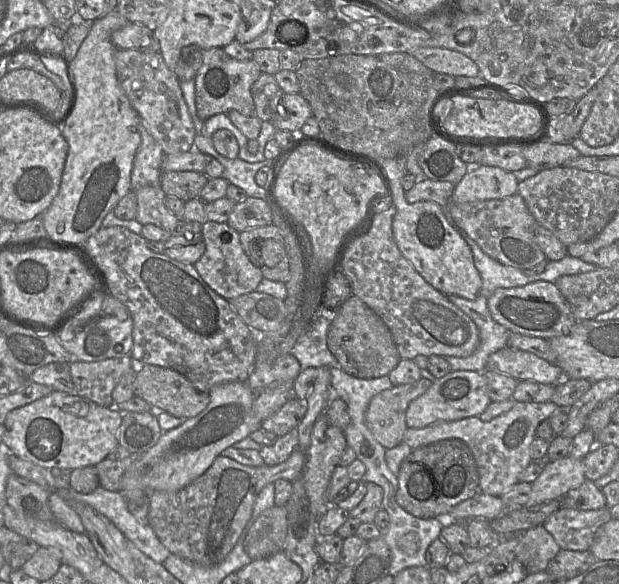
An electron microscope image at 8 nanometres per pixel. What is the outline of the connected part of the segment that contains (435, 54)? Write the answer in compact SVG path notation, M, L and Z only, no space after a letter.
M421 47L409 53L434 72L453 76L475 77L479 75L477 64L456 50L441 47Z

